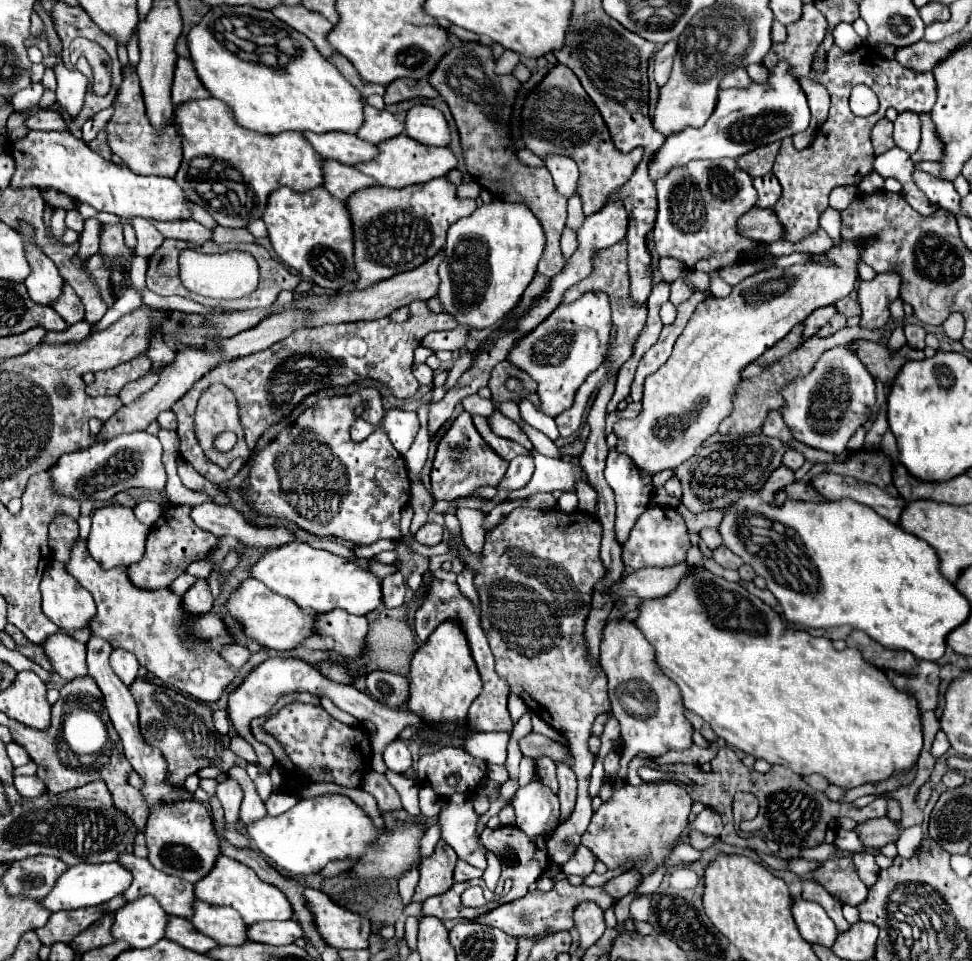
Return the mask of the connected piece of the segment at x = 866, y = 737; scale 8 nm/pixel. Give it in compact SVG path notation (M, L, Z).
M691 570L681 584L677 586L675 592L671 592L665 598L655 598L655 600L645 600L639 606L639 618L635 620L639 630L645 634L645 638L651 642L655 648L655 660L657 666L661 668L663 674L667 674L681 690L681 702L687 710L695 712L701 716L705 722L711 724L715 734L723 738L727 744L735 746L737 750L751 754L753 758L763 758L769 764L781 764L793 770L799 776L809 776L809 774L821 774L827 782L841 786L845 790L861 786L861 784L877 784L887 778L891 778L895 772L909 772L915 764L917 758L923 750L923 726L921 726L921 712L917 706L917 700L901 690L897 690L885 676L885 672L873 664L867 664L857 648L845 648L845 650L835 650L831 640L827 638L815 638L807 634L805 630L793 628L791 624L785 624L777 612L773 612L763 600L757 596L749 594L745 588L741 588L737 582L727 582L725 578L719 578L711 574L709 570L705 572L695 572Z

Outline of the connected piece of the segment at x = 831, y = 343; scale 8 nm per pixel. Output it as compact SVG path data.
M857 325L846 326L827 338L819 338L819 336L809 338L803 346L799 346L791 354L787 354L787 356L779 358L777 362L769 364L767 368L763 368L761 376L753 376L749 380L739 382L739 386L735 390L735 398L733 398L733 412L721 422L719 432L721 434L751 434L751 432L757 432L761 428L761 424L765 422L765 412L779 410L779 406L781 406L781 394L779 394L781 384L789 384L789 380L795 380L797 376L805 376L809 372L809 368L813 368L817 356L821 356L823 350L829 350L829 348L858 339L877 341L881 337L882 333L880 331L868 330Z

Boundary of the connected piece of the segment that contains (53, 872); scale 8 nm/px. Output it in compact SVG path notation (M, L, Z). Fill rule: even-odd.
M35 856L35 858L13 862L9 872L3 876L3 884L13 896L25 894L29 898L41 900L51 892L57 878L67 868L69 866L57 858Z

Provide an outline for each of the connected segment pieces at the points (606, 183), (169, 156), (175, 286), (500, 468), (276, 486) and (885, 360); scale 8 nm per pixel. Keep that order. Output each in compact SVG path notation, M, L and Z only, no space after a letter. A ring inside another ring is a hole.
M555 66L543 82L529 94L523 106L523 120L527 122L527 132L523 134L523 142L537 156L545 156L549 152L569 154L579 166L579 192L583 200L583 212L595 214L605 206L609 196L625 184L641 162L641 150L633 150L629 154L613 148L609 140L609 130L601 120L595 104L589 100L581 82L573 76L573 70L565 66Z
M125 66L123 68L125 78L119 88L119 94L115 98L115 114L107 122L107 136L109 136L109 146L115 154L121 156L121 160L135 172L135 174L155 174L155 176L169 176L173 178L177 174L177 168L181 164L183 152L181 152L181 136L177 134L175 116L171 116L169 124L163 130L155 130L145 114L145 104L143 104L143 94L139 86L139 78L135 72Z
M165 240L155 254L149 258L147 268L147 288L159 296L185 296L189 290L179 280L179 254L193 244L181 240Z
M461 412L453 426L445 432L439 442L433 470L431 470L431 492L435 500L455 500L475 492L481 486L497 486L505 474L507 462L501 460L491 448L481 440L479 432L473 426L471 414Z
M363 388L353 396L335 396L323 398L313 408L309 408L295 426L281 430L281 434L255 456L249 484L243 488L245 496L259 510L259 516L277 516L315 536L337 536L353 544L373 544L383 538L397 542L399 532L399 514L409 502L411 482L407 478L407 468L403 456L393 448L389 436L381 428L385 408L381 396L375 388ZM363 406L363 420L373 424L375 430L367 440L355 444L351 442L349 428L355 420L353 410Z
M853 342L851 348L857 352L861 362L869 368L869 372L879 378L881 382L893 380L895 374L903 368L905 362L909 360L923 360L925 354L921 350L913 350L909 346L903 346L899 352L889 354L887 348L875 344L875 342Z

